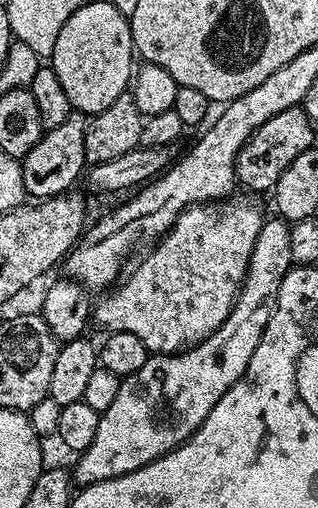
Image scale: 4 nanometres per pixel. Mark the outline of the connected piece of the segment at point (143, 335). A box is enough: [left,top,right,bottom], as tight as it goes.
[93,195,265,355]

